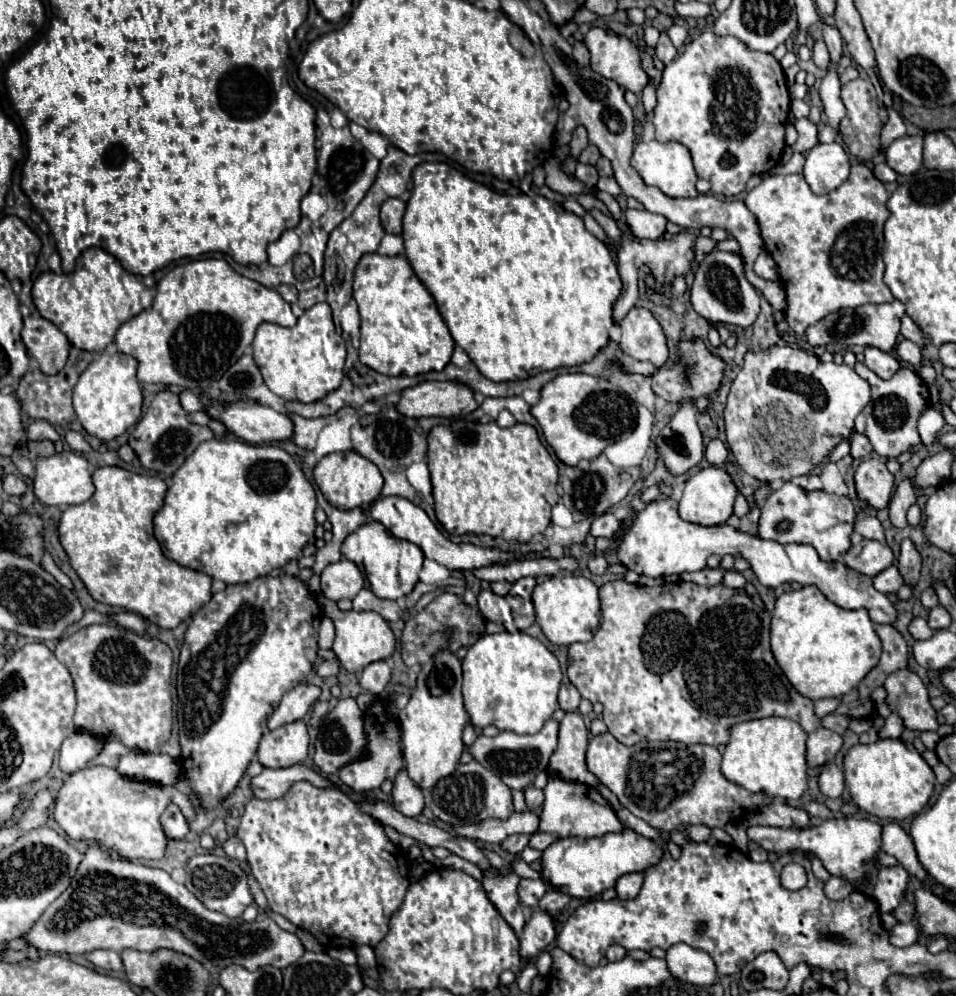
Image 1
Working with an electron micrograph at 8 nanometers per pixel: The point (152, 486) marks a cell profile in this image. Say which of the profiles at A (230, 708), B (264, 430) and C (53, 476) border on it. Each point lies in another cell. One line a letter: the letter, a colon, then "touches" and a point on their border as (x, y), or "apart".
A: touches (202, 606)
B: apart
C: touches (89, 497)

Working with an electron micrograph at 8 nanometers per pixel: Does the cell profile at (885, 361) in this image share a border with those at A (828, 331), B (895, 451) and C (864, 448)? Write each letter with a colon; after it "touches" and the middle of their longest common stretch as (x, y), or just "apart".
A: touches (877, 347)
B: touches (878, 375)
C: apart

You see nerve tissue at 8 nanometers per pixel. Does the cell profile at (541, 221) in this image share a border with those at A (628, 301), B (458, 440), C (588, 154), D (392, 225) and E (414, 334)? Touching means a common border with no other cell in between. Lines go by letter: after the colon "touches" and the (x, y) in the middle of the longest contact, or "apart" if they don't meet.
A: touches (616, 302)
B: apart
C: apart
D: touches (402, 218)
E: touches (432, 297)

